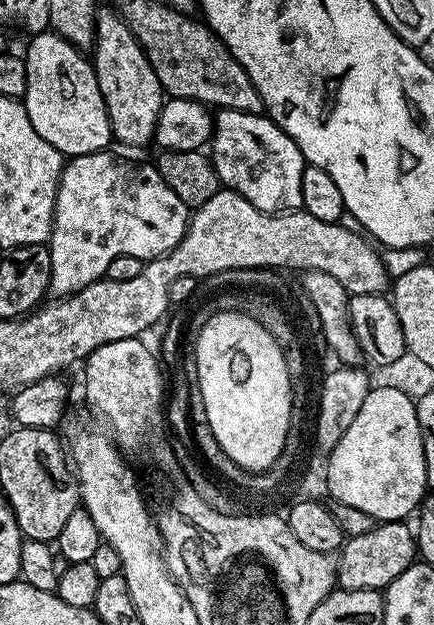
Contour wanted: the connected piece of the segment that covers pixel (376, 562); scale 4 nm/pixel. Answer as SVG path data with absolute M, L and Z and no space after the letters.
M404 521L377 523L366 535L354 535L345 540L336 562L336 585L350 591L388 588L402 571L406 571L418 557L416 538Z

